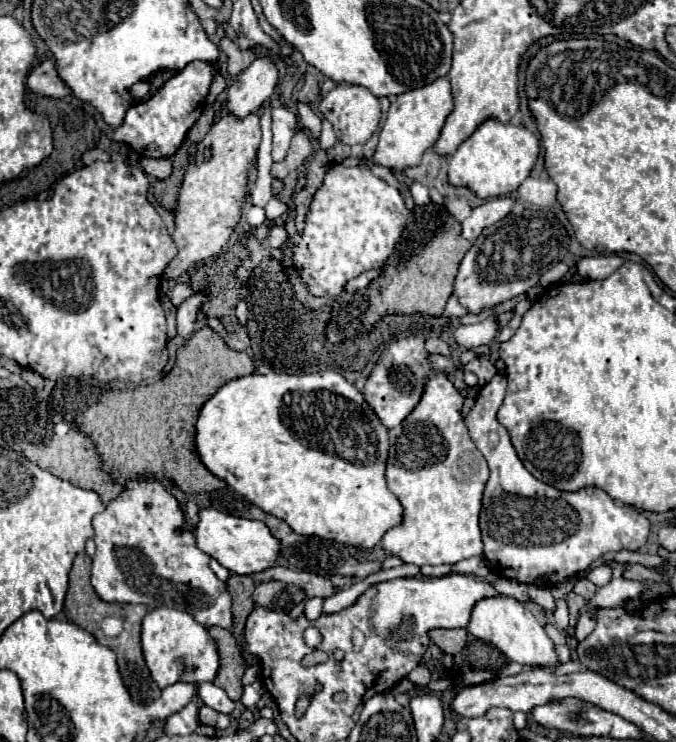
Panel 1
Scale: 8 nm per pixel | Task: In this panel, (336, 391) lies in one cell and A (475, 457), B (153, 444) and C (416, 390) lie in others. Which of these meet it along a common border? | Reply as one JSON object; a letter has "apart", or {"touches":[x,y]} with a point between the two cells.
{"A":{"touches":[391,491]},"B":{"touches":[197,420]},"C":{"touches":[373,409]}}

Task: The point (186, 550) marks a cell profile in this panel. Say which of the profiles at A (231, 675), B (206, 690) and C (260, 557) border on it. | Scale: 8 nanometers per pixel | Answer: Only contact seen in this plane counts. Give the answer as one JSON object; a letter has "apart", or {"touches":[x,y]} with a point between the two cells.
{"A":{"touches":[219,627]},"B":"apart","C":{"touches":[197,544]}}

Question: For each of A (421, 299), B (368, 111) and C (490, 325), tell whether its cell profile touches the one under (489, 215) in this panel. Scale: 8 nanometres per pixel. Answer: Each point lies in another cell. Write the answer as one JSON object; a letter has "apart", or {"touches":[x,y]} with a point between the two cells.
{"A":{"touches":[463,235]},"B":"apart","C":"apart"}

